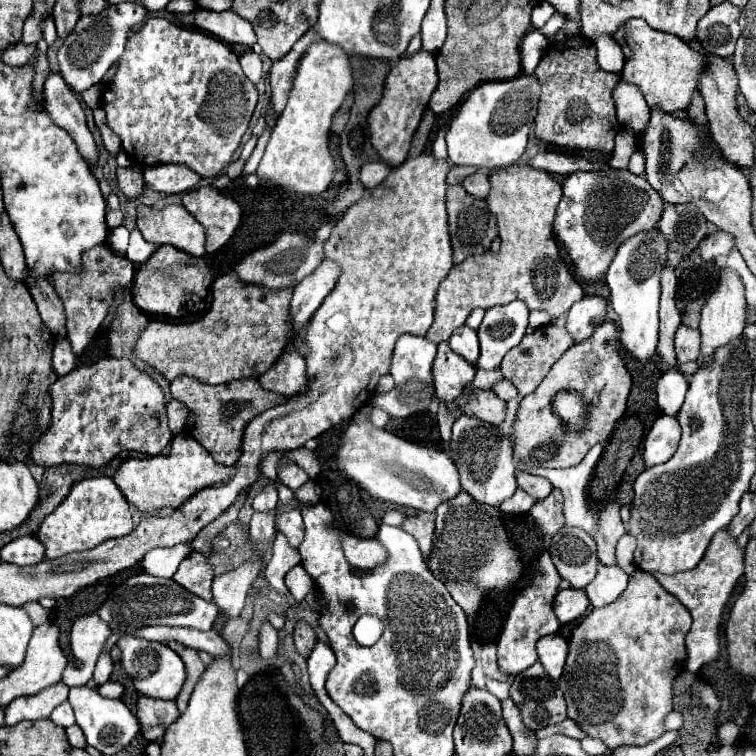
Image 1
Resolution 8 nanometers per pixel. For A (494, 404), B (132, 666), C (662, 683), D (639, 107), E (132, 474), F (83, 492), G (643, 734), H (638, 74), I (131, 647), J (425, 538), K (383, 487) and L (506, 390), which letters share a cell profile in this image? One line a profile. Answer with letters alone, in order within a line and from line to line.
A
B I
C G
D
E
F
H
J
K
L

